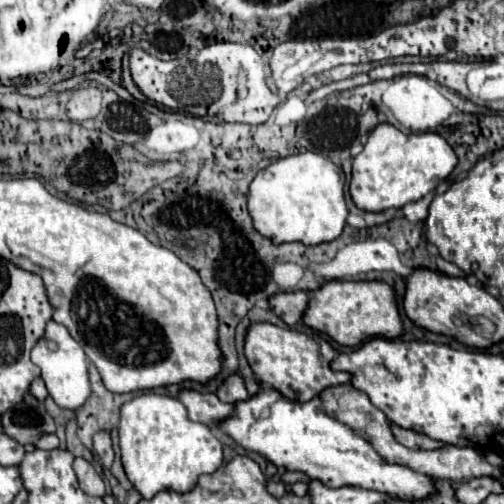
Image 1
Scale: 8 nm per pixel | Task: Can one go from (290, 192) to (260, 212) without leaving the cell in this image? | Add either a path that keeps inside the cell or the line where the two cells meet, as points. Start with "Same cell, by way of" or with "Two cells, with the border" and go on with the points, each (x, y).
Same cell, by way of (274, 204)

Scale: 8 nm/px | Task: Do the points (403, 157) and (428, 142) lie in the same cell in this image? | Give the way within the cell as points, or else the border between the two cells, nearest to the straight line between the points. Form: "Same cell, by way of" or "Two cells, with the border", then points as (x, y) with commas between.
Same cell, by way of (416, 154)

